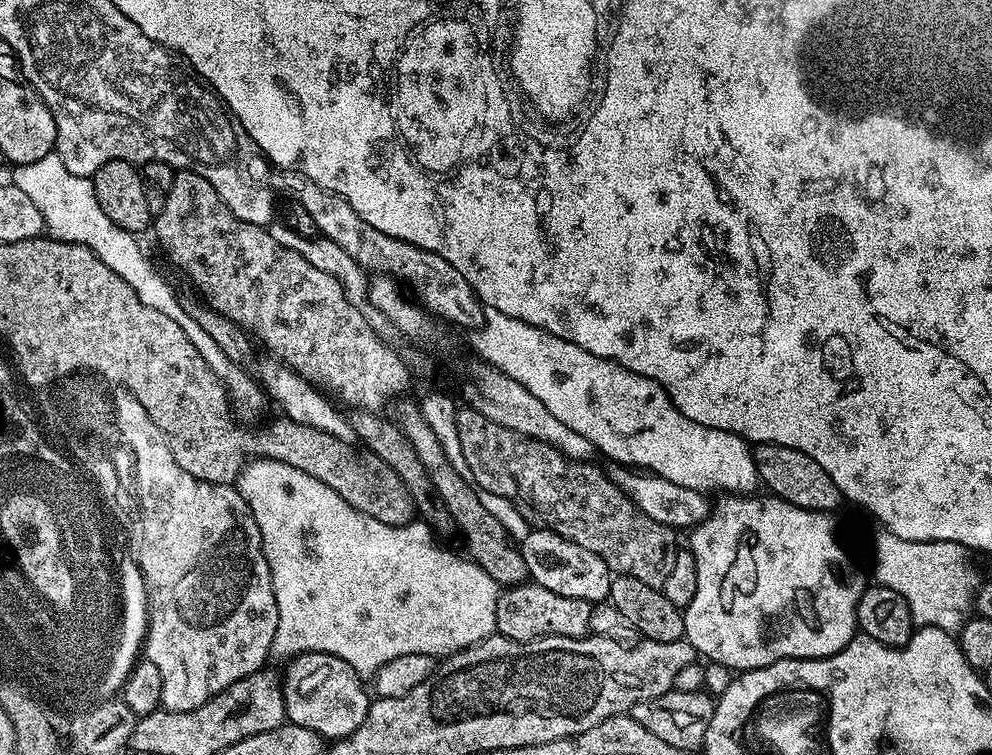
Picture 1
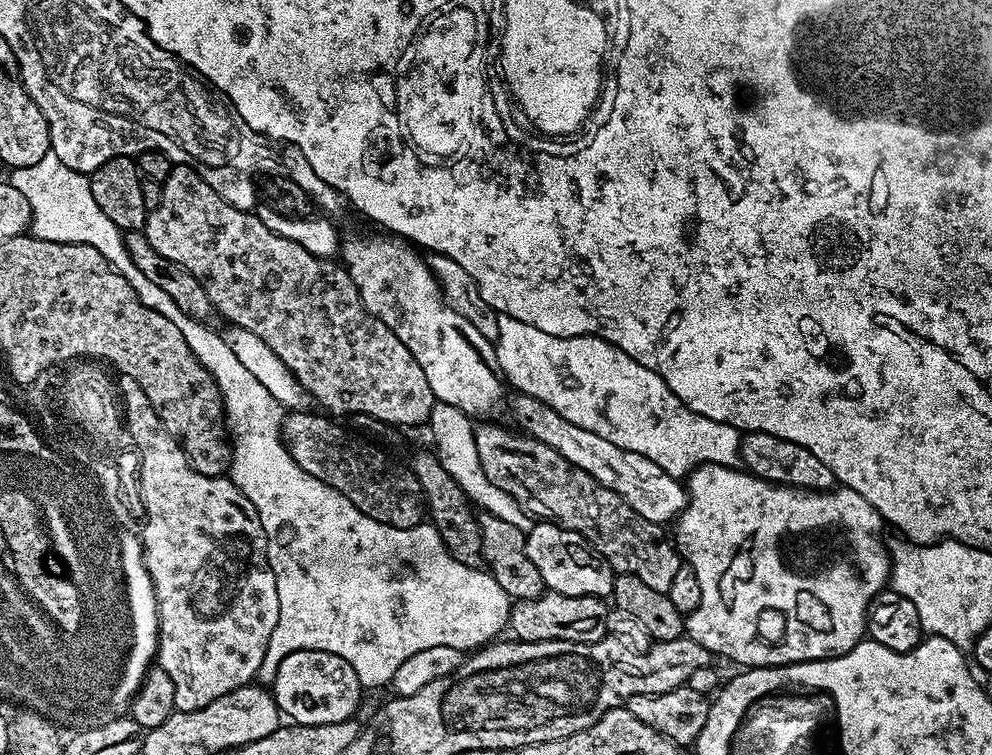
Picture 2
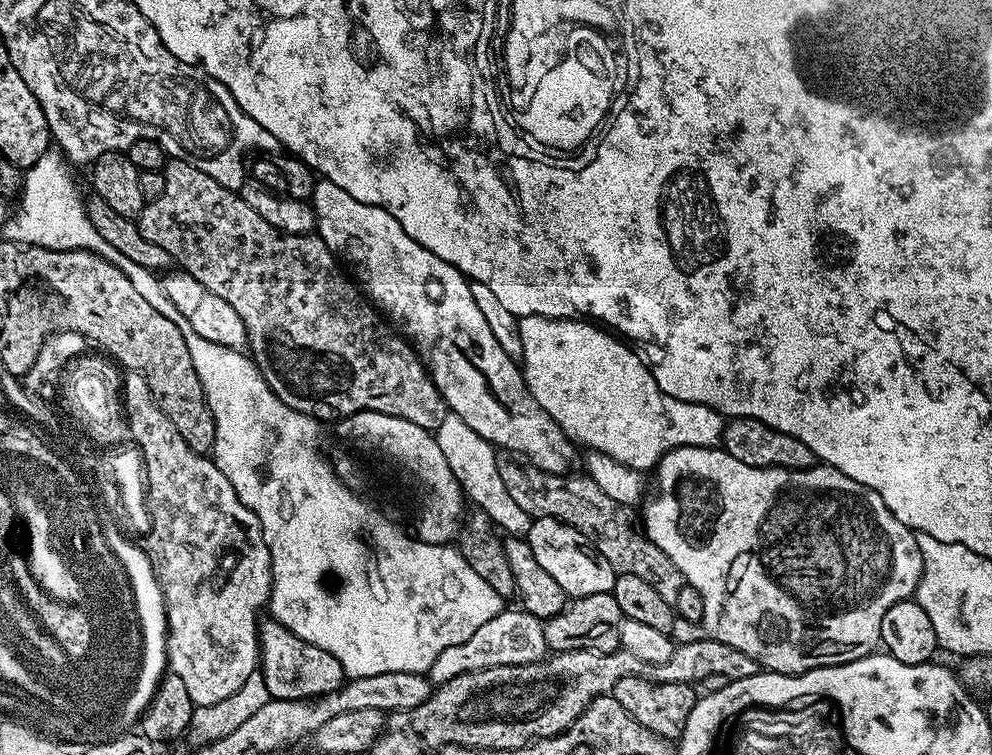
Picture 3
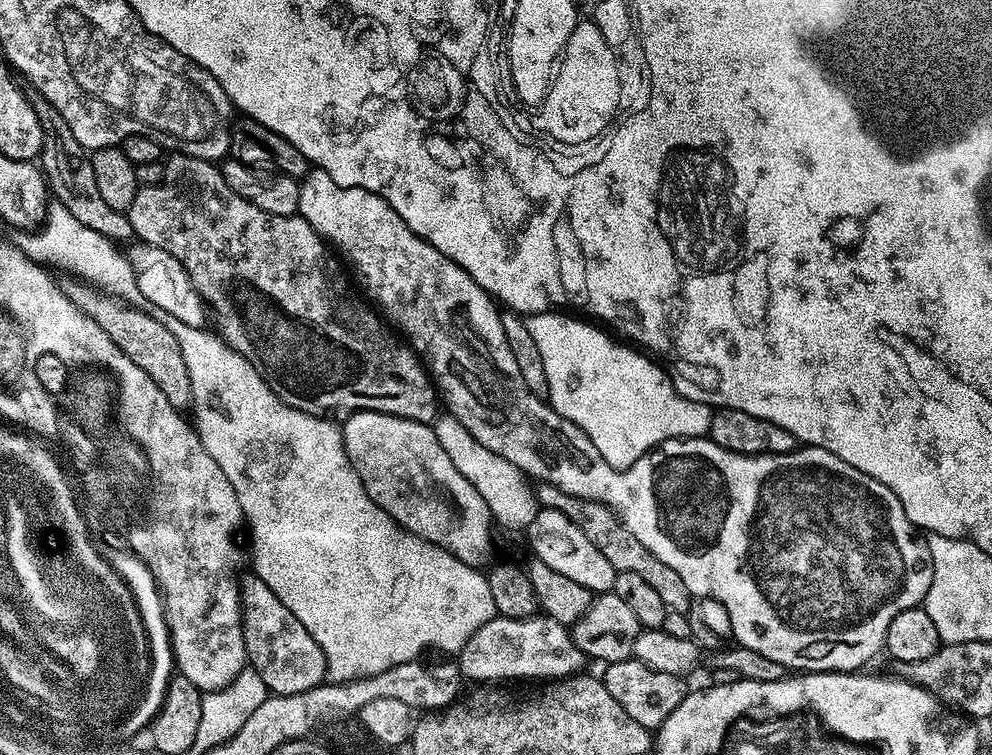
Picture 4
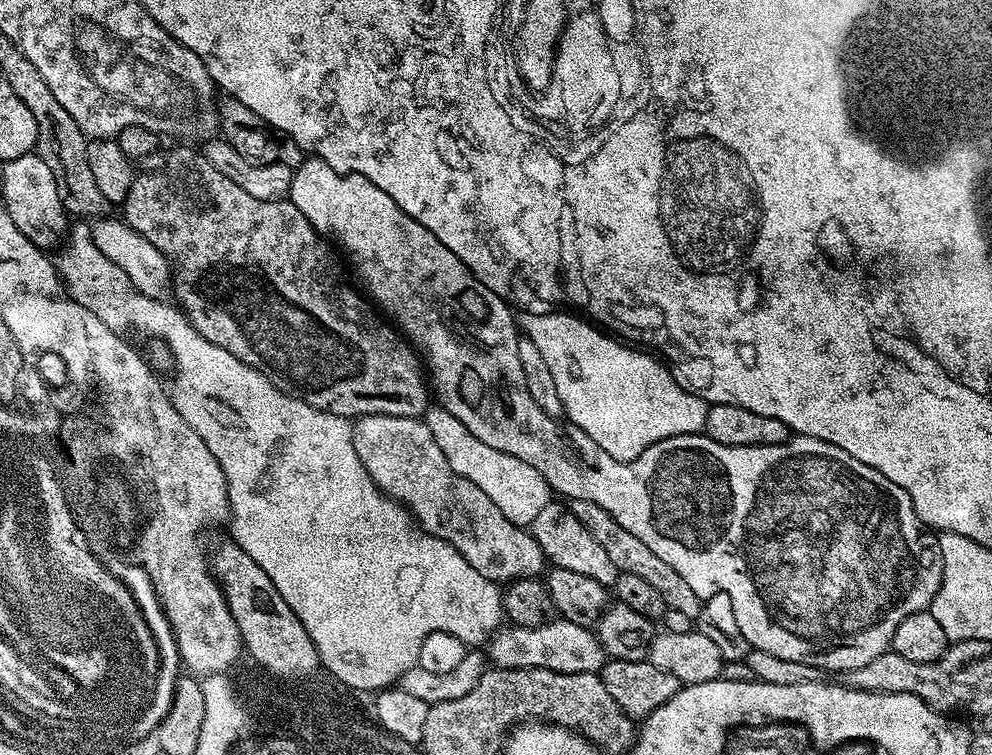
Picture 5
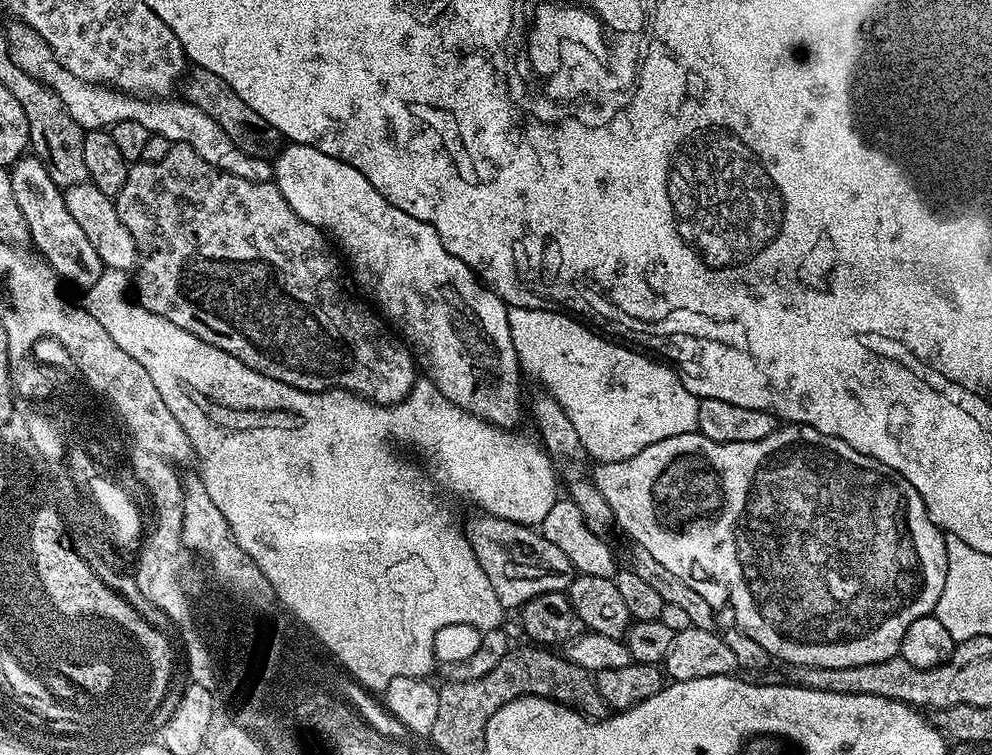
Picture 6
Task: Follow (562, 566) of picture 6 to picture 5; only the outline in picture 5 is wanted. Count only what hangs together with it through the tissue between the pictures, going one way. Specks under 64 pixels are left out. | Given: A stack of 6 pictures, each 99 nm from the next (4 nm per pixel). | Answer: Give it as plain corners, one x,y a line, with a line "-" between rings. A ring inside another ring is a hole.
362,416
355,421
352,437
354,450
366,474
381,493
407,509
413,521
427,535
437,536
458,550
458,554
462,554
462,558
466,558
466,562
470,562
470,566
474,566
482,578
497,586
504,586
514,580
539,577
545,571
544,555
531,531
510,522
510,518
506,518
506,514
502,514
502,510
498,510
498,506
494,506
494,502
490,502
490,498
486,498
486,494
474,486
474,482
462,478
462,474
458,474
454,466
446,462
446,454
442,454
438,442
434,442
434,434
423,419
410,416

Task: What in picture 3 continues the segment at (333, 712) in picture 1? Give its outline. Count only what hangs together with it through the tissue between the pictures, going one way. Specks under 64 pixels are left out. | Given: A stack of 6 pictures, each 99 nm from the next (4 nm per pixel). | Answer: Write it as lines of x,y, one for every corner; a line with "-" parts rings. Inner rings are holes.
271,618
260,621
258,672
264,675
263,691
274,700
314,700
317,696
338,691
346,683
342,662
338,662
334,654
318,650
318,646
298,638
298,634
286,630

